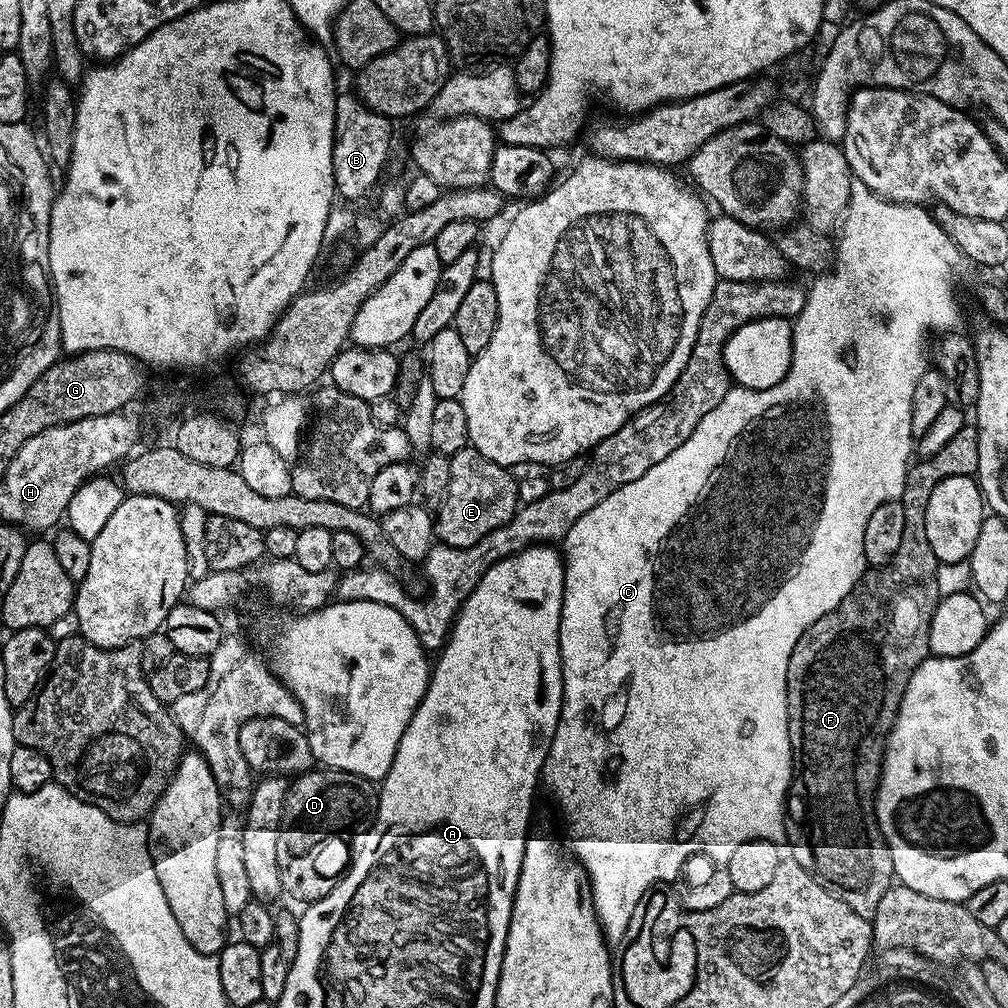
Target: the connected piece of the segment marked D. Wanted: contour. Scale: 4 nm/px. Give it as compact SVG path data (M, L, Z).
M320 766L295 777L288 785L288 797L284 803L284 813L278 830L278 866L282 874L284 892L296 900L304 900L303 902L321 900L323 896L330 894L330 890L334 890L337 880L344 875L350 863L350 844L348 848L347 842L332 832L340 832L359 820L367 821L375 817L377 803L377 785L358 774Z

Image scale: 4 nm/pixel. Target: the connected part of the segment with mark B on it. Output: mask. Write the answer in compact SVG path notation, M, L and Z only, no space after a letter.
M341 91L335 102L335 130L334 130L334 182L337 193L348 200L360 200L372 187L377 187L376 182L384 172L384 163L392 152L392 126L391 119L368 111L363 101L351 91Z

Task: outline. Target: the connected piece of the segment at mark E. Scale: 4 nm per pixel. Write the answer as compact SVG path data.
M471 446L458 450L450 457L450 486L446 486L446 494L438 505L440 513L437 511L434 516L434 532L439 543L451 548L469 548L486 538L486 534L510 522L517 508L521 507L521 502L518 498L517 477L508 472L511 471L505 465L490 462L490 458Z

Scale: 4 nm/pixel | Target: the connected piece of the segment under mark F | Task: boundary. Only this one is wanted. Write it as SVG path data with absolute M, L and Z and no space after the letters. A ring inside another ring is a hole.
M965 426L962 430L958 430L958 434L954 434L954 438L950 438L950 442L946 442L946 446L942 446L942 450L938 450L938 454L917 459L909 467L908 477L899 498L900 505L904 507L906 514L906 530L902 530L902 542L898 545L898 551L894 553L894 558L880 568L869 567L861 580L850 590L850 594L846 594L846 598L842 598L842 602L838 602L838 606L834 610L830 610L830 614L818 618L818 622L814 622L814 626L810 626L804 631L802 638L798 638L798 642L790 654L790 662L786 670L788 729L790 730L790 746L792 747L792 783L788 785L784 814L786 844L792 847L791 859L796 860L798 866L802 866L802 870L806 870L814 878L814 882L818 882L818 886L822 886L822 890L830 890L830 894L834 894L834 898L842 898L842 902L846 902L846 906L850 906L850 910L854 910L854 914L862 914L862 918L867 920L871 920L875 916L878 902L882 902L882 894L886 894L886 890L894 883L890 850L886 846L880 828L876 825L876 785L880 783L880 768L884 765L884 745L888 743L888 735L892 733L900 703L906 694L906 686L910 682L910 674L914 674L914 670L918 670L921 662L927 660L930 655L928 651L930 622L934 618L934 610L941 598L938 590L938 570L941 563L936 559L934 550L930 550L930 546L926 542L926 506L930 506L930 494L934 490L934 486L938 486L938 482L946 482L946 478L958 478L959 476L975 477L977 470L978 434L975 427L972 426Z

